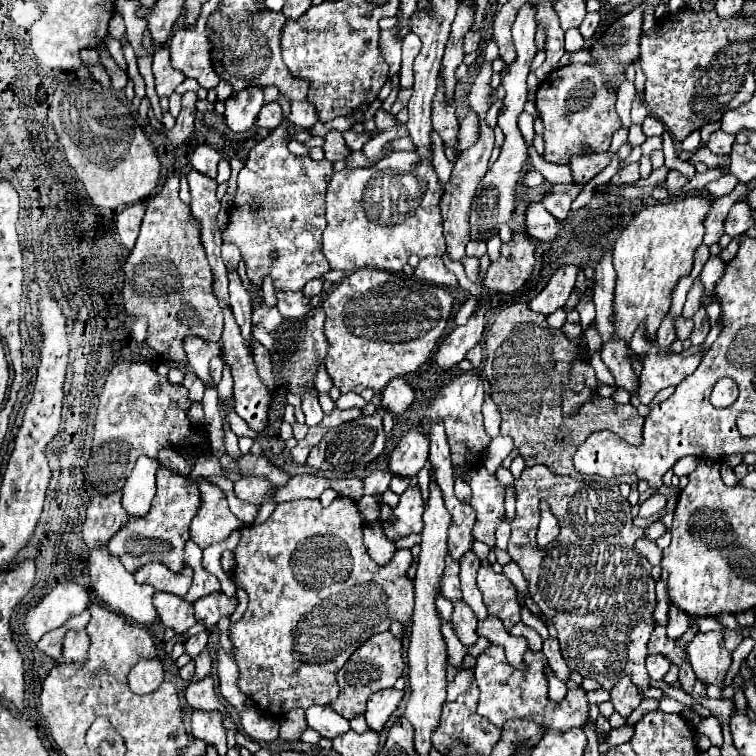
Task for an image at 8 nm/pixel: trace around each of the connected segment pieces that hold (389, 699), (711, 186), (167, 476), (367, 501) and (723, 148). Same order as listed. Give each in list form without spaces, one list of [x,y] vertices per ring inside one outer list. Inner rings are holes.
[[[380,690],[376,692],[370,700],[368,700],[368,708],[366,708],[366,722],[368,728],[374,732],[380,732],[386,724],[386,720],[390,718],[390,714],[396,710],[398,702],[402,700],[404,690]]]
[[[726,174],[726,176],[722,176],[722,178],[714,180],[714,182],[708,182],[708,184],[704,186],[704,190],[706,190],[710,196],[718,198],[718,196],[724,196],[724,194],[728,194],[730,190],[734,190],[736,184],[738,184],[738,180],[736,180],[732,174]]]
[[[158,466],[156,486],[158,490],[152,500],[150,512],[140,518],[130,516],[128,524],[124,524],[124,528],[120,528],[120,532],[116,532],[116,536],[112,536],[112,540],[108,542],[108,550],[118,556],[124,568],[132,574],[148,562],[161,562],[175,573],[186,565],[183,556],[184,546],[190,538],[190,522],[192,516],[196,516],[196,512],[200,510],[198,484],[172,468]]]
[[[362,496],[356,504],[358,504],[358,512],[364,520],[372,520],[372,518],[378,520],[378,504],[372,496]]]
[[[716,130],[712,136],[710,136],[710,144],[708,148],[714,152],[714,154],[730,154],[730,148],[732,148],[732,142],[736,140],[736,136],[732,134],[726,134],[722,130]]]

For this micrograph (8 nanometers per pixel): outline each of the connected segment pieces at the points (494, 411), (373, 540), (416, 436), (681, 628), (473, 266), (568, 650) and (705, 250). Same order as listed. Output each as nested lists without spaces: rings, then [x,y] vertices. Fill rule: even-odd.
[[[490,396],[484,400],[482,414],[484,414],[484,426],[486,426],[486,432],[488,432],[490,436],[498,436],[498,434],[500,434],[500,410],[496,408],[496,404],[492,402]]]
[[[364,522],[364,546],[368,548],[368,554],[372,556],[372,560],[376,560],[376,564],[388,564],[388,560],[392,560],[396,546],[394,542],[386,540],[386,536],[382,534],[382,526],[378,522]]]
[[[414,426],[408,430],[406,436],[398,442],[394,448],[390,462],[388,462],[388,472],[404,478],[416,476],[428,460],[428,438],[422,434],[420,426]]]
[[[672,612],[670,618],[668,618],[668,636],[672,640],[676,640],[678,636],[682,636],[686,630],[688,630],[690,622],[688,622],[688,616],[684,612]]]
[[[465,256],[461,263],[464,266],[468,278],[477,286],[481,286],[478,280],[478,272],[480,269],[479,259],[476,257]]]
[[[532,466],[532,468],[526,468],[522,472],[522,476],[516,480],[516,490],[518,490],[518,496],[516,496],[516,518],[512,522],[512,536],[510,536],[510,544],[508,544],[508,554],[512,556],[512,560],[520,566],[526,582],[528,582],[528,592],[532,596],[532,600],[540,606],[542,614],[554,622],[556,630],[558,630],[558,640],[560,640],[560,652],[562,652],[562,658],[566,660],[566,664],[576,670],[582,678],[592,678],[596,680],[604,690],[610,690],[612,684],[616,684],[620,678],[624,676],[630,676],[632,682],[640,688],[640,690],[646,690],[650,680],[648,680],[648,672],[646,672],[646,666],[644,666],[644,660],[646,660],[646,644],[650,640],[650,634],[654,630],[654,624],[652,624],[652,612],[654,612],[654,606],[656,606],[656,596],[654,596],[654,578],[650,574],[652,566],[644,560],[644,556],[640,556],[640,552],[636,552],[634,548],[634,542],[644,536],[644,530],[634,526],[632,524],[632,516],[630,516],[630,504],[628,500],[624,500],[620,496],[620,490],[616,484],[608,484],[606,480],[592,480],[592,478],[586,478],[586,480],[574,480],[570,476],[556,476],[552,472],[548,472],[546,466]],[[540,500],[548,502],[552,514],[558,518],[560,522],[560,534],[556,540],[552,540],[552,544],[548,544],[546,548],[538,548],[536,546],[536,532],[538,532],[538,524],[540,520]]]
[[[702,243],[695,252],[694,255],[694,266],[690,273],[690,276],[694,279],[700,276],[705,263],[710,258],[709,247]]]

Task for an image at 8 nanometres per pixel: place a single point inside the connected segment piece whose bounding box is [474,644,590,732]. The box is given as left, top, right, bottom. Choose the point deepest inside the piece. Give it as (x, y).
(507, 693)

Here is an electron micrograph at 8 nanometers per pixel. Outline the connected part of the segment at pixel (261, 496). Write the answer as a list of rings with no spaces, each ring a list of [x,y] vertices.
[[[240,476],[238,482],[234,482],[234,492],[242,502],[250,502],[256,506],[262,506],[266,498],[276,490],[274,484],[270,484],[264,478],[258,476]]]

